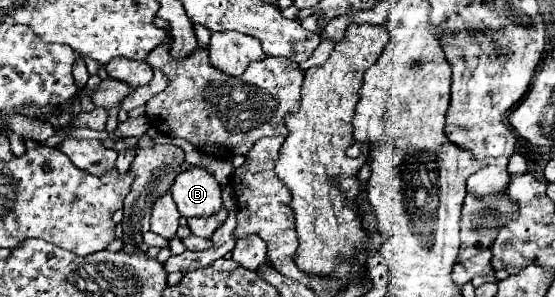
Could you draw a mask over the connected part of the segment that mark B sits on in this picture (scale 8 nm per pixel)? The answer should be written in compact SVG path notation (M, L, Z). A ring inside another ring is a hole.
M200 167L180 173L170 193L182 217L206 217L214 215L222 207L220 185L206 169Z

